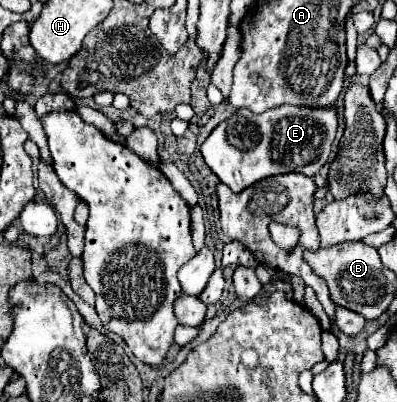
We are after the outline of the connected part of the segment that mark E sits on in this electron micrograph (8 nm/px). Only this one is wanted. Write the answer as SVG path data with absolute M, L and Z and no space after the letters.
M282 105L260 115L238 109L232 117L222 121L214 133L210 133L210 137L200 147L200 153L206 165L220 177L220 181L238 193L270 175L296 171L314 177L328 161L336 127L336 107L310 109Z

